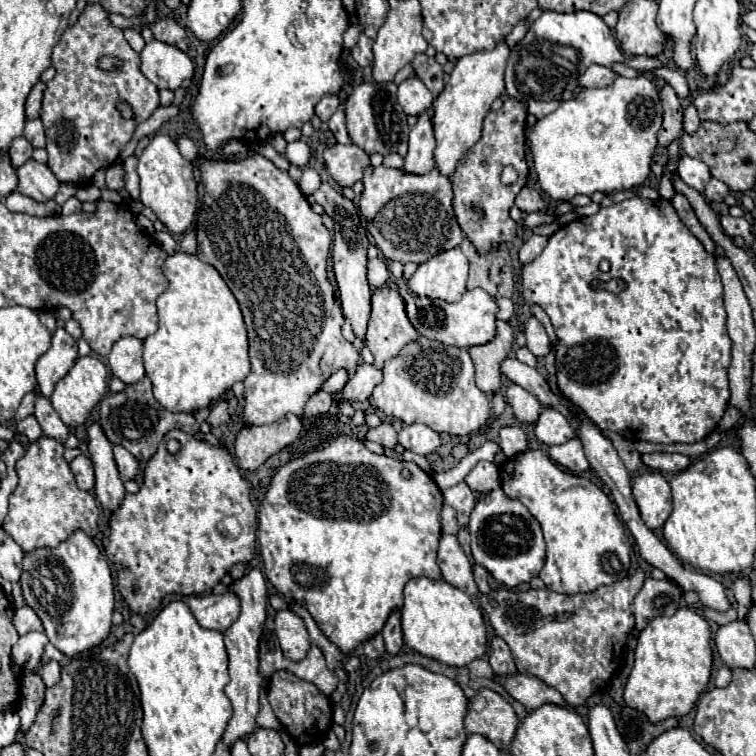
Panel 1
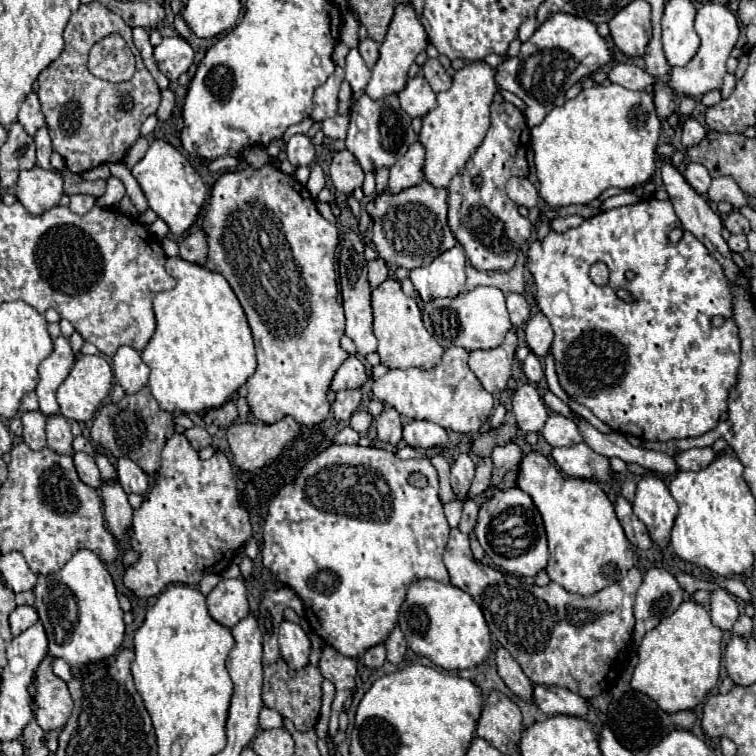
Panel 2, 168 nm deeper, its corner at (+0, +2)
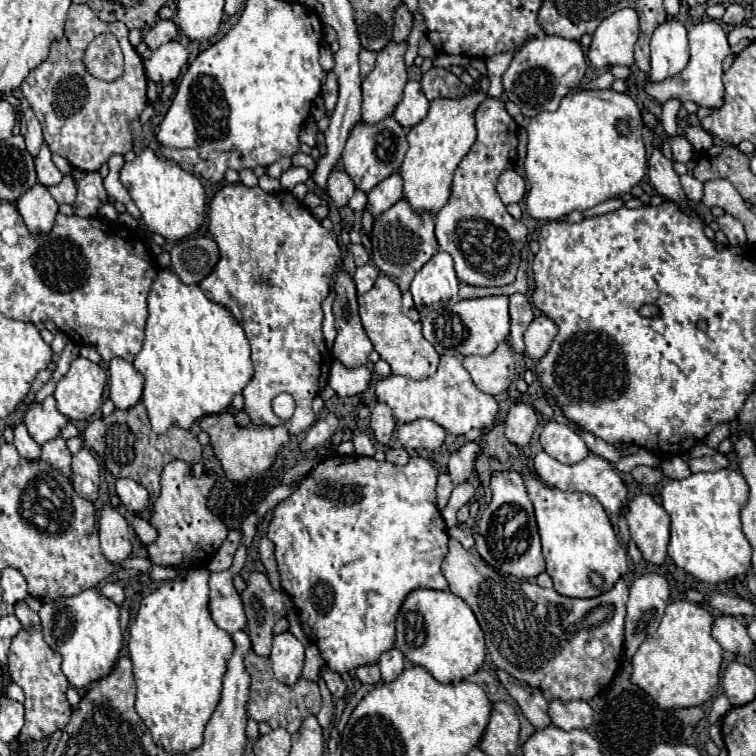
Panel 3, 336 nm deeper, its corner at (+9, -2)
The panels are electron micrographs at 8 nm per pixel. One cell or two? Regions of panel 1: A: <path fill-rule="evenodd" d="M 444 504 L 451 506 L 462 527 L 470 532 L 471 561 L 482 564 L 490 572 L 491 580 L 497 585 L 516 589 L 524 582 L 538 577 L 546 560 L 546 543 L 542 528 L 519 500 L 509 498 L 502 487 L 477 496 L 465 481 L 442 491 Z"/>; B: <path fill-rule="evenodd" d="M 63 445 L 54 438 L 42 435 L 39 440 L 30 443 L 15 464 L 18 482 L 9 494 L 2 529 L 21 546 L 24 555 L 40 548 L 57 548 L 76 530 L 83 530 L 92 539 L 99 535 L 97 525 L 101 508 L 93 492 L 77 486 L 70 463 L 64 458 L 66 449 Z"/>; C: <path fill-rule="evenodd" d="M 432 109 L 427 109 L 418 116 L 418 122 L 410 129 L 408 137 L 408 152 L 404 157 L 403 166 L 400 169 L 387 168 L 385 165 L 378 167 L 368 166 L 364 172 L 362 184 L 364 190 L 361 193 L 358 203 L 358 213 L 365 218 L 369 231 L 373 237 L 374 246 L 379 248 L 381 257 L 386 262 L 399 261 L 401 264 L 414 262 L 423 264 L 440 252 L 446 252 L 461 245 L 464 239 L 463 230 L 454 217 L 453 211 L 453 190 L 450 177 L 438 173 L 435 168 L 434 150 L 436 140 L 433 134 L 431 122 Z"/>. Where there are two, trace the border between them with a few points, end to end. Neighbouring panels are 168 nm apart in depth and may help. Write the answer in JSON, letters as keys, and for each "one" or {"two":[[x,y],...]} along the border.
{"A":{"two":[[477,497],[469,514],[468,526]]},"B":"one","C":{"two":[[434,168],[423,174],[406,173],[399,169]]}}

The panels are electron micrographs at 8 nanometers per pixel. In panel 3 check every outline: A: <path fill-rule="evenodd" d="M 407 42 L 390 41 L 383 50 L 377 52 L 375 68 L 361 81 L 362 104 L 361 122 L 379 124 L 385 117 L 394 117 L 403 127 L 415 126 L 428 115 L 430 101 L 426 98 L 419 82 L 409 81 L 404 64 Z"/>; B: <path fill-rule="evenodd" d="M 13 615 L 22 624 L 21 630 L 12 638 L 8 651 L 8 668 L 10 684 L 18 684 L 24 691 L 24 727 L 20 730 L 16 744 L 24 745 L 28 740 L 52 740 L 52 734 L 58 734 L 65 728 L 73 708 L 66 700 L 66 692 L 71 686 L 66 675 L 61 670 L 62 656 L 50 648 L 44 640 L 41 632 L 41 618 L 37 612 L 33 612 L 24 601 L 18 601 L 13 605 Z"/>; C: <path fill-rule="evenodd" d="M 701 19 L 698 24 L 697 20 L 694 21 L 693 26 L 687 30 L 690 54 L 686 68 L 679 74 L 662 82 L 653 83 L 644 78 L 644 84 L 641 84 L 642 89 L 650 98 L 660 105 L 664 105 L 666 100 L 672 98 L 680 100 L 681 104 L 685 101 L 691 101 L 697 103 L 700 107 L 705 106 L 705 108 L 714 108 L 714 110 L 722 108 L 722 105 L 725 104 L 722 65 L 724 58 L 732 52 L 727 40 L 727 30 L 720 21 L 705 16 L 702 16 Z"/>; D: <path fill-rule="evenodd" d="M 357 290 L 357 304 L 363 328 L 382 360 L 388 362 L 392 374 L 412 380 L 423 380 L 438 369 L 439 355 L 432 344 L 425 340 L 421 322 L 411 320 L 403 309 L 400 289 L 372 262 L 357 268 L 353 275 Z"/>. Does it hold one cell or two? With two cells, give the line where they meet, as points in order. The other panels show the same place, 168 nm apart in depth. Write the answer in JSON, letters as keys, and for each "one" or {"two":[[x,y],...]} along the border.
{"A":{"two":[[408,80],[403,87],[401,100],[393,109],[393,116]]},"B":"one","C":"one","D":{"two":[[380,272],[371,287],[357,295]]}}

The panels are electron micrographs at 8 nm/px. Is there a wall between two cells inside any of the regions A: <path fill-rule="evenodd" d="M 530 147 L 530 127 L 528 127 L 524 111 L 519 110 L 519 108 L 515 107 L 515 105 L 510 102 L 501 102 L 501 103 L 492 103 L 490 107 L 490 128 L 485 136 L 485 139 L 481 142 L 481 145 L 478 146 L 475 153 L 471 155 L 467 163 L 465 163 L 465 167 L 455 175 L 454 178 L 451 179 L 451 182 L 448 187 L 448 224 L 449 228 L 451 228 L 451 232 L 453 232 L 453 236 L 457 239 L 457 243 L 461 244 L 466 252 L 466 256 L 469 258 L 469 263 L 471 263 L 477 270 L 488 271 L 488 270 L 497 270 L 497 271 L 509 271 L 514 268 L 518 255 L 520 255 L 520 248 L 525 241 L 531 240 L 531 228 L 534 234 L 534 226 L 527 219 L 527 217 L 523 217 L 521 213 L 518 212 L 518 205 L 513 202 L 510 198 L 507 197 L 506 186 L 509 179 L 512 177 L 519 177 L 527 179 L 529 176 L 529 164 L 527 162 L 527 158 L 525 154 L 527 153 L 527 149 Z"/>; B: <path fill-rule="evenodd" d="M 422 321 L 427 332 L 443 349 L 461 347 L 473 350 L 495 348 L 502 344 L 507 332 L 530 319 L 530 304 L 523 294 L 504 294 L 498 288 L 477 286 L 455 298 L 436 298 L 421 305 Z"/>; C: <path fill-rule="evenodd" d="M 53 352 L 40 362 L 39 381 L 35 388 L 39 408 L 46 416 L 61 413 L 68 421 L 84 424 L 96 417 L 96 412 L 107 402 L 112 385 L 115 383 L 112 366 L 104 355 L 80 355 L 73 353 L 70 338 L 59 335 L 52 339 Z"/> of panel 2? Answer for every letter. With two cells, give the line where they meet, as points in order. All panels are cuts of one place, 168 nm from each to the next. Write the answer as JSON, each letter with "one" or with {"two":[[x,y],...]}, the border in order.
{"A":"one","B":{"two":[[506,295],[505,307],[513,327]]},"C":{"two":[[77,356],[68,374],[55,392],[59,412]]}}

